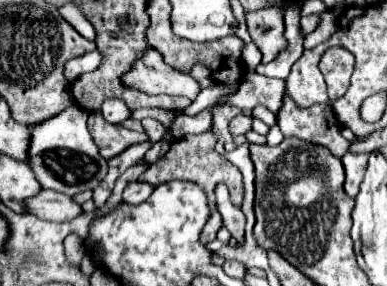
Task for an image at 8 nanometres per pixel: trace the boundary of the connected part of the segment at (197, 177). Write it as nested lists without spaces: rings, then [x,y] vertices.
[[[206,132],[206,134],[200,134],[200,136],[184,136],[182,140],[173,141],[168,152],[166,152],[158,162],[150,164],[148,170],[140,176],[142,182],[152,182],[154,186],[164,184],[164,182],[168,182],[168,180],[190,180],[190,182],[198,184],[198,186],[206,192],[208,206],[210,206],[210,218],[208,218],[208,224],[204,226],[204,230],[202,230],[202,234],[200,234],[200,240],[202,240],[204,244],[212,242],[212,240],[216,238],[218,228],[222,226],[222,218],[220,218],[220,214],[218,214],[218,210],[216,210],[214,186],[216,186],[216,184],[226,184],[236,206],[240,206],[242,194],[244,194],[240,170],[238,170],[234,164],[230,164],[224,156],[216,154],[216,152],[214,152],[214,144],[216,144],[216,138],[214,138],[212,132]]]

